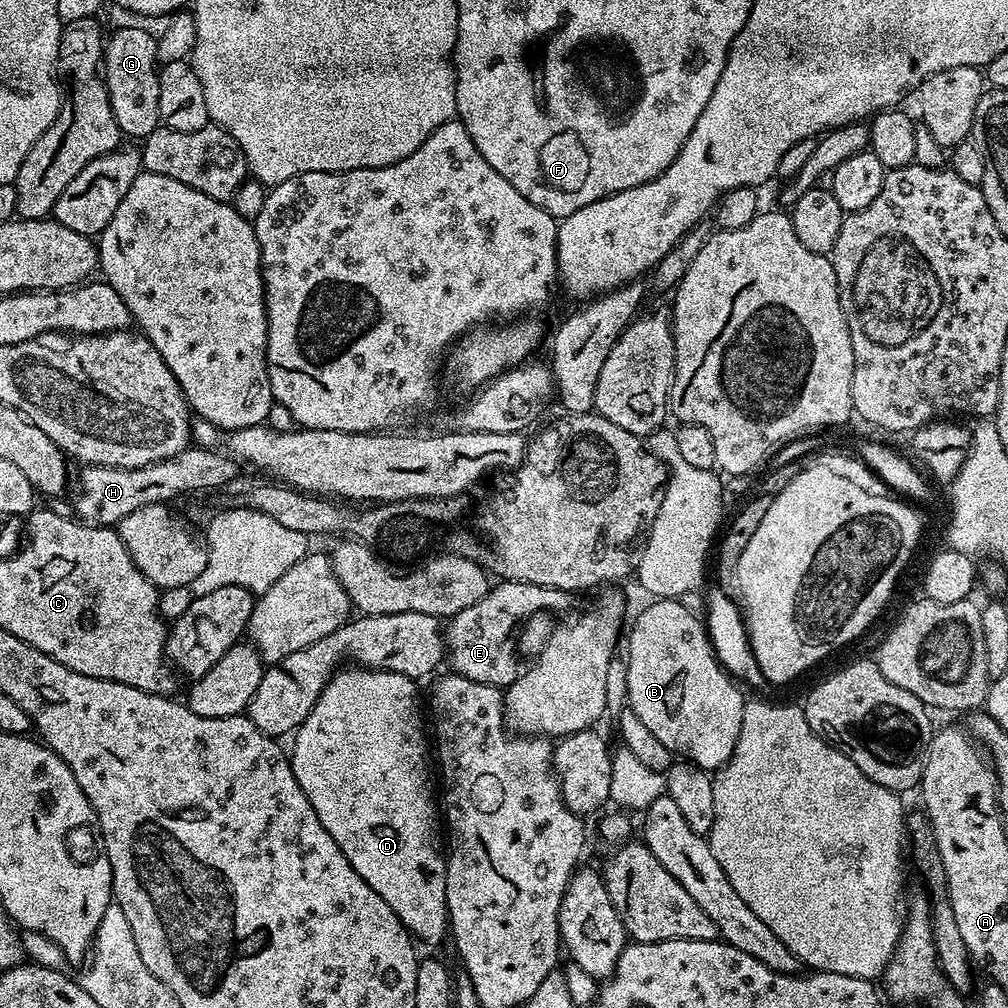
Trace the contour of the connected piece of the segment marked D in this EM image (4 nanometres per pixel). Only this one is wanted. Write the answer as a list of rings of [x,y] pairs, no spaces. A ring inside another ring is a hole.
[[[344,666],[333,672],[332,677],[328,679],[328,685],[322,690],[322,694],[318,698],[318,702],[314,702],[314,710],[310,710],[310,714],[300,723],[300,727],[294,733],[292,748],[290,747],[290,759],[292,761],[292,769],[294,770],[294,778],[298,778],[298,786],[302,786],[302,794],[306,794],[306,798],[310,798],[310,806],[314,806],[314,814],[318,814],[318,822],[322,822],[322,826],[326,826],[330,838],[334,838],[334,842],[338,842],[338,850],[342,850],[342,854],[346,854],[346,858],[350,862],[350,866],[354,866],[354,870],[358,870],[358,874],[366,883],[376,891],[382,898],[382,902],[386,902],[386,906],[390,906],[390,910],[394,910],[394,914],[398,914],[398,918],[408,929],[409,933],[417,941],[425,940],[428,944],[436,944],[443,936],[447,937],[450,932],[448,922],[448,903],[446,902],[446,863],[445,857],[442,855],[442,848],[436,845],[436,816],[438,820],[438,804],[432,801],[432,784],[428,781],[428,756],[430,760],[430,740],[424,737],[424,724],[426,728],[426,720],[420,717],[420,696],[416,693],[417,681],[411,676],[403,676],[397,672],[383,672],[377,668],[362,668],[359,666]]]

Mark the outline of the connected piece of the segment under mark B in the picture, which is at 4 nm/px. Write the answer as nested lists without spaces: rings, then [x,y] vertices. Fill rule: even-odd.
[[[656,598],[648,603],[652,604],[637,614],[632,633],[626,636],[628,673],[624,680],[628,683],[627,707],[638,714],[642,726],[646,726],[646,730],[650,730],[650,734],[654,734],[654,738],[677,757],[705,770],[719,770],[734,754],[734,746],[738,746],[746,696],[740,693],[741,685],[716,661],[705,621],[695,611],[676,598]]]

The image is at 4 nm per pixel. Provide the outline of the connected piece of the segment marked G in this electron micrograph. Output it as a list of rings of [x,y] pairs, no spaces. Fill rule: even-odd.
[[[120,28],[104,41],[102,61],[104,85],[110,94],[114,120],[125,137],[143,138],[161,127],[158,110],[160,74],[156,59],[156,36],[144,28]]]

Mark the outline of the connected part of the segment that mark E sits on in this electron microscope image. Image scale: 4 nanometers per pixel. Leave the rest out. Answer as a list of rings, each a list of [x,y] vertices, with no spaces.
[[[506,580],[489,587],[486,595],[474,606],[466,606],[447,621],[443,629],[447,663],[452,663],[451,671],[457,676],[465,676],[474,682],[489,684],[504,690],[518,675],[516,660],[508,649],[508,639],[516,627],[523,625],[533,616],[564,612],[574,600],[573,593],[554,590],[546,586],[534,586],[530,582]]]

